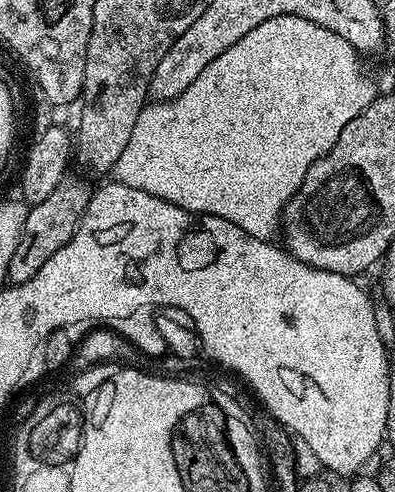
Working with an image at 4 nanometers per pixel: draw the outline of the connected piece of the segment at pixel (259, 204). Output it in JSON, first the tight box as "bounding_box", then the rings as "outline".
{"bounding_box":[113,16,377,240],"outline":[[[300,16],[269,18],[269,22],[261,22],[261,26],[249,30],[245,38],[229,46],[225,54],[213,58],[213,62],[209,62],[209,66],[205,66],[205,70],[201,70],[201,74],[193,78],[189,90],[185,90],[172,100],[151,102],[143,107],[137,118],[137,126],[133,126],[133,134],[129,134],[129,143],[125,145],[121,158],[117,158],[113,169],[114,179],[133,190],[145,190],[145,194],[153,194],[173,206],[181,206],[186,212],[225,218],[225,222],[233,222],[233,226],[241,226],[241,230],[245,230],[245,234],[253,238],[271,240],[274,232],[276,235],[280,231],[283,207],[290,202],[293,194],[297,194],[301,182],[305,182],[305,174],[309,174],[309,166],[313,166],[317,158],[324,156],[337,142],[337,138],[341,138],[341,130],[345,130],[348,122],[353,122],[353,118],[357,118],[357,114],[361,114],[361,110],[365,110],[365,106],[369,106],[369,102],[375,100],[377,95],[375,84],[359,69],[358,59],[360,60],[360,57],[355,48],[349,46],[345,38],[325,30],[325,26],[317,26]]]}

